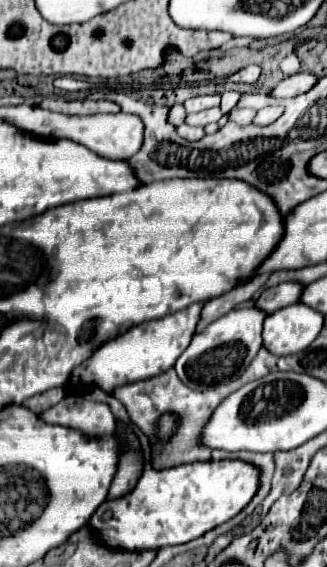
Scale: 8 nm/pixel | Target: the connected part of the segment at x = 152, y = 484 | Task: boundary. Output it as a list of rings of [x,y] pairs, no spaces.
[[[245,461],[187,463],[159,471],[145,465],[135,489],[119,499],[105,501],[89,519],[89,527],[99,543],[111,549],[145,551],[181,545],[235,517],[253,499],[257,487],[259,471]]]

